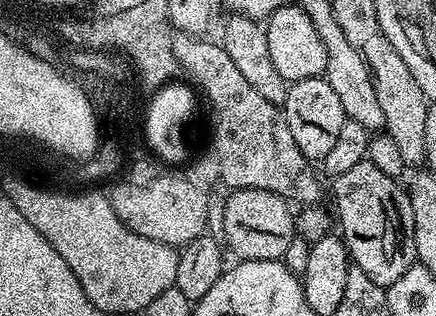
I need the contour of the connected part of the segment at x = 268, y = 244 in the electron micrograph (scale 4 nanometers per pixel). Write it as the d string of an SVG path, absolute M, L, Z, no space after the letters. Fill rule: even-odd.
M233 189L227 195L229 197L226 198L225 201L224 201L224 237L225 238L223 237L223 240L226 242L226 245L227 245L226 240L228 240L228 245L229 246L227 245L227 248L230 250L230 253L231 253L230 248L232 248L233 255L236 256L236 259L239 259L240 261L278 261L278 260L281 260L282 258L284 258L284 256L286 255L286 247L290 247L290 243L297 236L296 235L296 219L295 219L295 216L294 216L293 206L291 204L289 204L289 202L287 200L285 200L285 198L279 197L276 193L271 193L270 191L262 191L261 189Z

